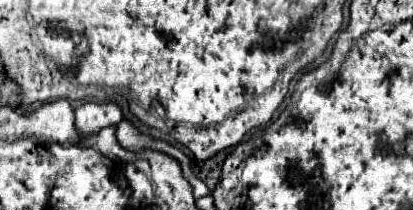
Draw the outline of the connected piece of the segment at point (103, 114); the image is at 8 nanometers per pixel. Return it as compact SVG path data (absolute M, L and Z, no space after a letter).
M87 102L75 110L75 128L83 138L97 134L101 128L115 126L123 120L117 104L95 104Z

